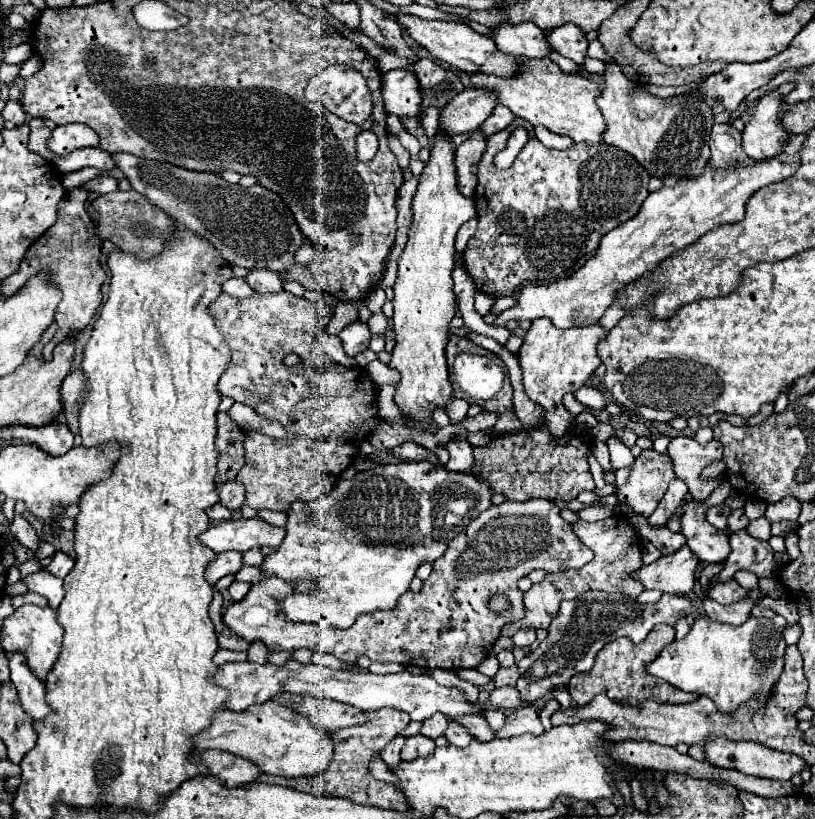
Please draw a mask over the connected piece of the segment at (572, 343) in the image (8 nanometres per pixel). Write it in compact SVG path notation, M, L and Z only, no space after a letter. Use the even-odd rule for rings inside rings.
M537 318L537 322L531 324L523 338L523 346L519 350L519 366L523 370L525 394L535 404L545 408L547 424L556 441L561 438L561 434L565 434L565 430L569 430L569 426L573 426L573 416L563 408L561 398L567 392L573 392L573 386L579 390L601 364L597 344L605 338L605 334L607 330L601 328L601 324L559 330L553 326L553 322L549 322L549 318Z

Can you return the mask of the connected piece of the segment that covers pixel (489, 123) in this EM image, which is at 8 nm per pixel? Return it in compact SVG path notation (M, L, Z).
M499 104L499 106L495 108L495 112L483 122L481 132L483 132L485 136L491 136L491 134L495 134L495 132L505 130L513 120L515 120L515 114L513 114L507 106L501 106L501 104Z

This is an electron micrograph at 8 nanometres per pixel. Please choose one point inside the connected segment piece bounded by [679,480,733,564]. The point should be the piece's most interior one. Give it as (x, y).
(710, 545)

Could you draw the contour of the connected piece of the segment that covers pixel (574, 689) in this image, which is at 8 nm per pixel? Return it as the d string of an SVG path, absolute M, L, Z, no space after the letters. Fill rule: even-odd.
M655 626L649 632L649 636L639 644L633 644L629 638L617 638L617 640L609 642L597 654L595 664L589 672L577 674L575 678L571 678L571 682L569 682L571 700L577 706L585 706L597 694L607 694L607 698L611 698L615 702L627 702L627 704L639 704L643 700L655 700L661 704L689 704L693 700L697 700L699 694L689 694L689 692L677 690L675 686L669 686L667 682L653 678L645 670L645 666L657 658L657 652L661 652L665 648L665 644L669 644L673 640L675 640L675 628L673 626Z

